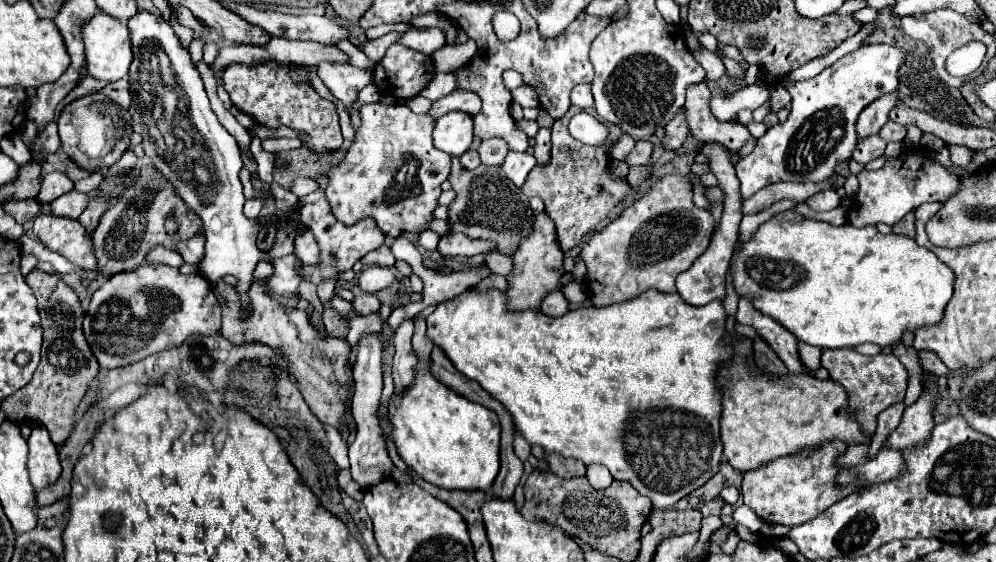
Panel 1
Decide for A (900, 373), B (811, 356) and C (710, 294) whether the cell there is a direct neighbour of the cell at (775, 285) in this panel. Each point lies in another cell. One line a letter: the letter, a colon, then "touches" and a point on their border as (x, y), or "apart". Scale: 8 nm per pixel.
A: touches (839, 348)
B: touches (811, 345)
C: touches (732, 255)

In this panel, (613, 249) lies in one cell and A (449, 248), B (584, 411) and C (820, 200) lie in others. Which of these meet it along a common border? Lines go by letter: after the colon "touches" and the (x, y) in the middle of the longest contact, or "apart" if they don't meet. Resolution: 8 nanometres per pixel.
A: apart
B: touches (635, 297)
C: apart

